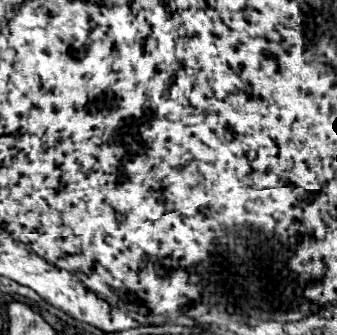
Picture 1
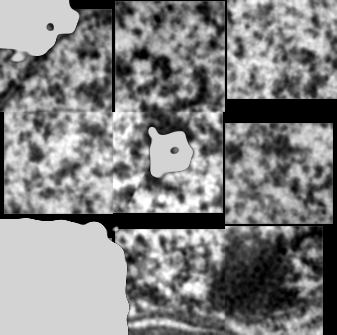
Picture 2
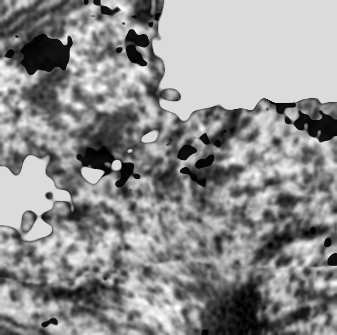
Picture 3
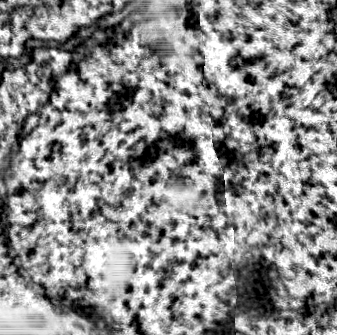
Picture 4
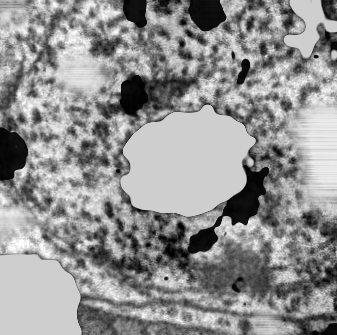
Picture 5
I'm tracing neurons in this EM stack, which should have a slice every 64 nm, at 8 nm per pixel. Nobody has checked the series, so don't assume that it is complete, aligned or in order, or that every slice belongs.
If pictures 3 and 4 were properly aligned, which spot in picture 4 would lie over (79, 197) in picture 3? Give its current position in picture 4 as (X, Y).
(132, 209)

